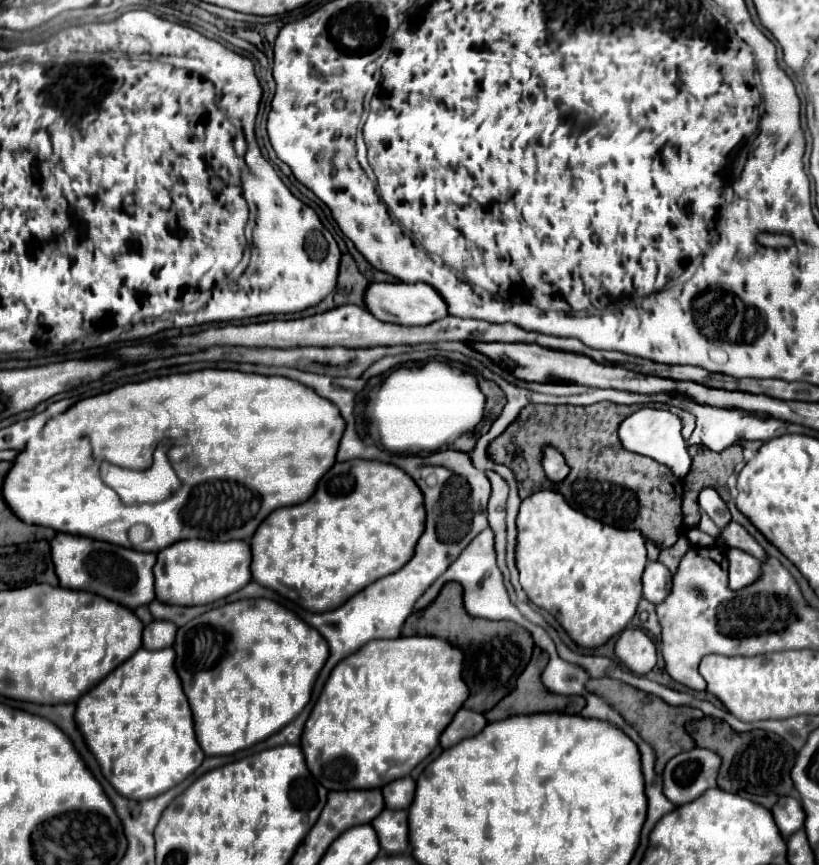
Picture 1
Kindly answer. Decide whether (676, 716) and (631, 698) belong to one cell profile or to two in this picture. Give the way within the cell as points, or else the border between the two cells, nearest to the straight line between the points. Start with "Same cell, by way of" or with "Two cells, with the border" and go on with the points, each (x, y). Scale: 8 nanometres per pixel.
Same cell, by way of (651, 712)

